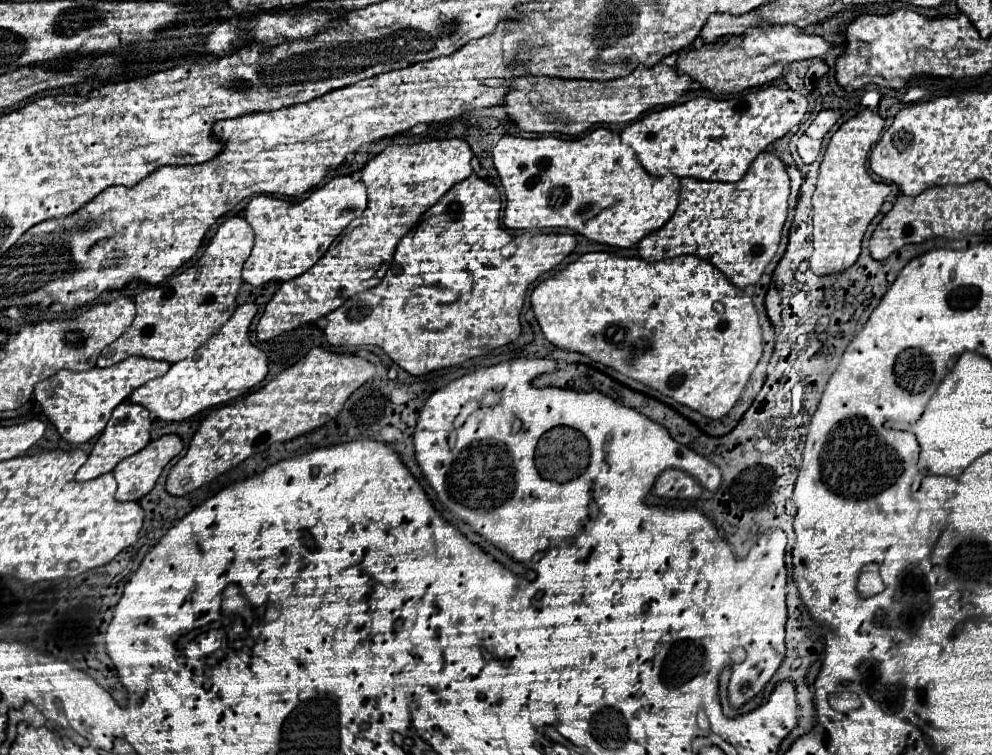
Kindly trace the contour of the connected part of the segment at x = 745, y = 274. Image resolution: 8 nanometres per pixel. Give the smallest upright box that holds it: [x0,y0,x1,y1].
[638,153,790,287]

